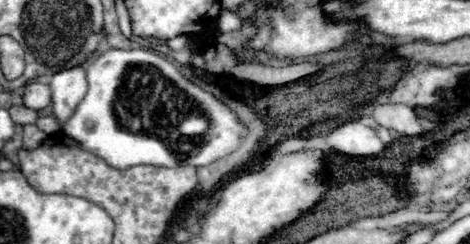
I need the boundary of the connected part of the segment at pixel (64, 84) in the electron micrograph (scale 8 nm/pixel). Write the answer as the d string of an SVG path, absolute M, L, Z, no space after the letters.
M87 65L73 67L69 71L59 71L49 81L51 95L53 95L51 113L53 113L53 117L57 117L57 121L61 121L61 127L73 115L73 109L77 109L81 97L85 97L85 93L87 93L85 69L87 69Z

